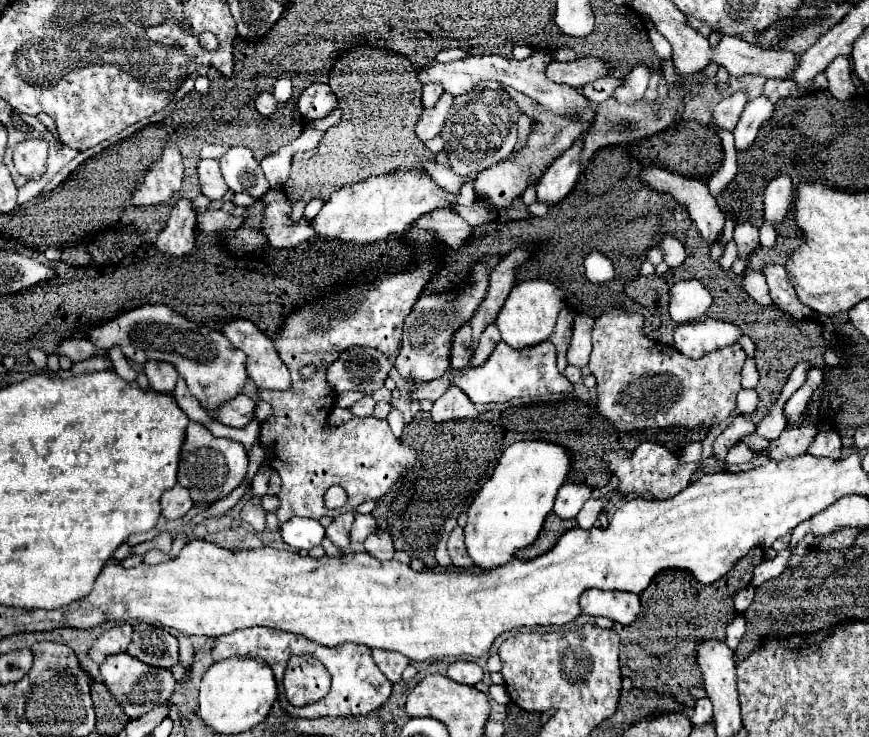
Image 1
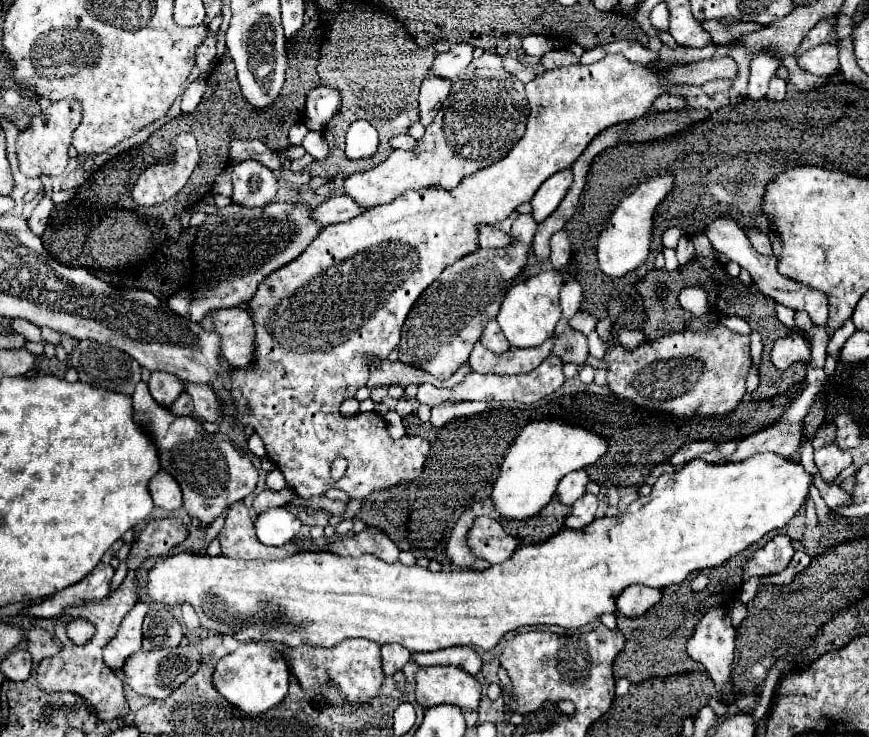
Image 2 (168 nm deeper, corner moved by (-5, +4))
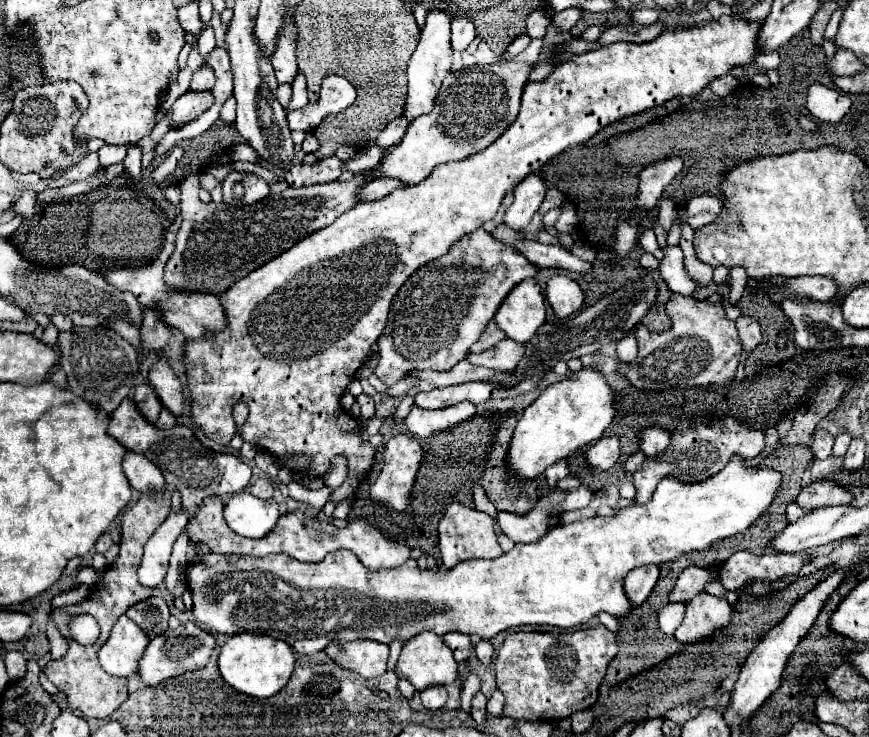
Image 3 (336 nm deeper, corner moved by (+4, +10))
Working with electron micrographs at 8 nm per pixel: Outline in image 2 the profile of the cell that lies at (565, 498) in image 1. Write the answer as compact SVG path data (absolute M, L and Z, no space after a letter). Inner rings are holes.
M575 470L571 474L567 474L557 488L557 496L563 504L571 506L573 502L577 502L585 492L587 492L587 484L589 484L589 476L585 470Z

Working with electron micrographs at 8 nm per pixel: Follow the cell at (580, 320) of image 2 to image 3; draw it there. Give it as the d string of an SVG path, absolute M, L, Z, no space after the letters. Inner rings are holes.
M528 278L516 286L502 306L498 308L494 322L506 332L508 338L526 344L538 326L546 320L546 300L536 278Z

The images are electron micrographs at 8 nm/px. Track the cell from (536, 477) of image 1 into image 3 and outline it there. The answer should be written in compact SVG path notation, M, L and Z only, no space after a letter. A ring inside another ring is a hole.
M596 364L584 366L570 378L548 386L522 414L512 436L508 468L522 478L536 478L556 460L568 458L582 446L594 444L614 418L614 390Z

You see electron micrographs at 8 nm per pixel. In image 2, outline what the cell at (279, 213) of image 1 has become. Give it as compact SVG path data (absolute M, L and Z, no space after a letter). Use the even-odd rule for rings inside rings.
M341 194L341 196L329 198L323 204L315 206L313 212L311 212L311 220L317 222L319 226L331 226L331 224L337 224L337 222L347 222L361 212L363 210L357 208L357 204L349 202L349 198L345 198Z

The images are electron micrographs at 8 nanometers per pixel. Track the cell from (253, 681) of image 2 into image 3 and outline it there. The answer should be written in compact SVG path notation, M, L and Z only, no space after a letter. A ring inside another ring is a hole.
M248 632L234 634L222 646L218 656L218 668L224 680L232 684L232 688L236 688L238 692L256 698L270 698L276 692L280 692L288 684L294 672L294 662L296 662L294 650L284 640L276 640L264 634L248 634Z

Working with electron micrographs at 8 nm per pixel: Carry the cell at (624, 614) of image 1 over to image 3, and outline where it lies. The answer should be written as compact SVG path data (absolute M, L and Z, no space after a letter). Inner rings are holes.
M646 564L640 568L634 568L624 582L626 594L632 600L634 606L640 606L652 592L652 588L656 586L660 576L660 566L658 564Z

